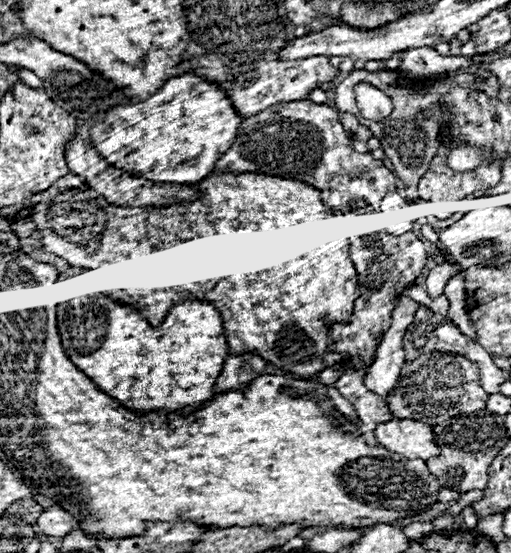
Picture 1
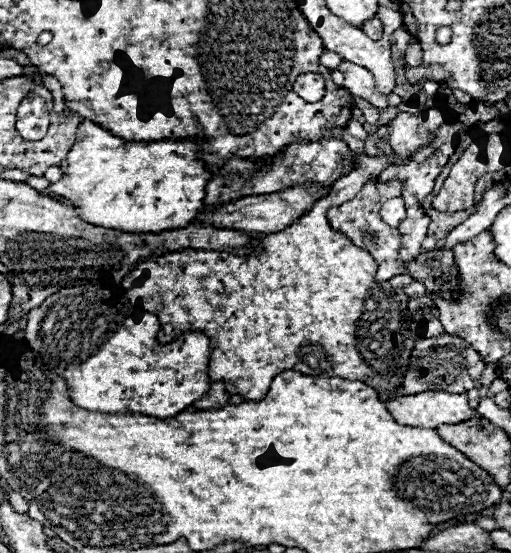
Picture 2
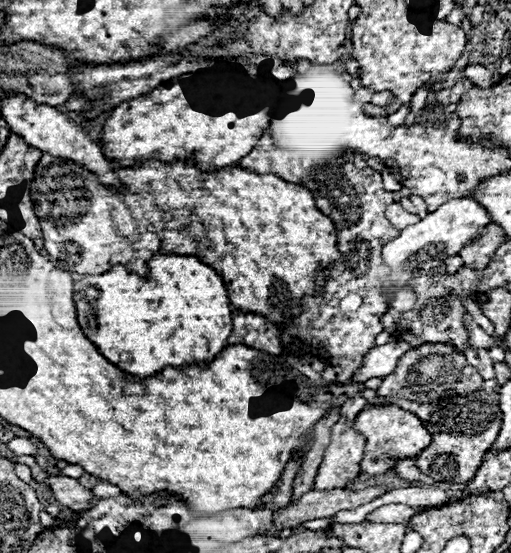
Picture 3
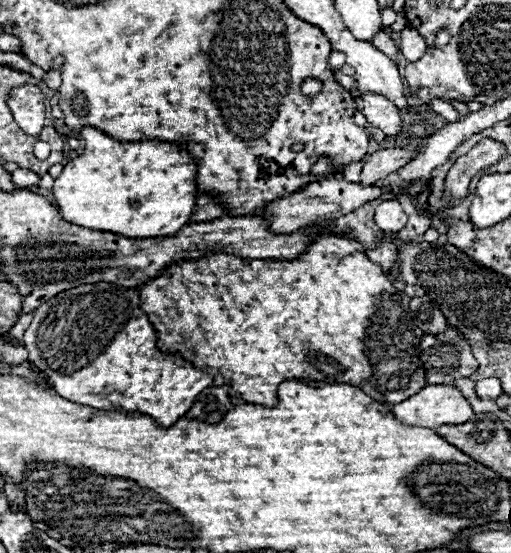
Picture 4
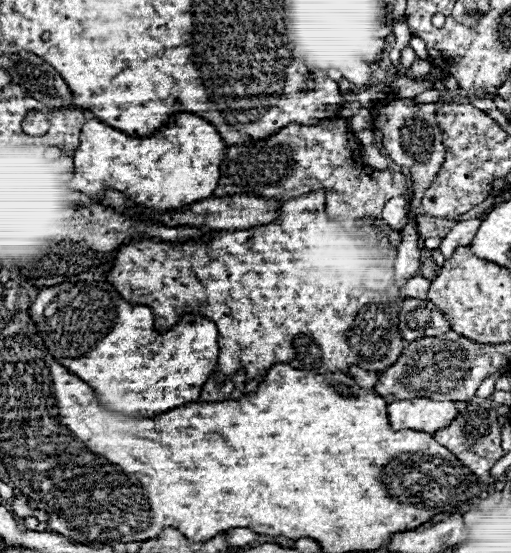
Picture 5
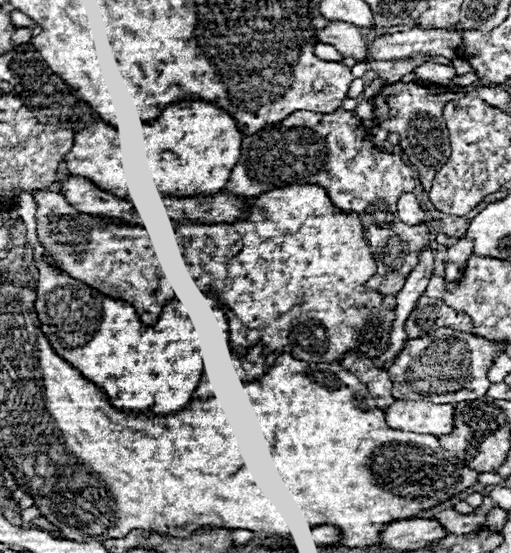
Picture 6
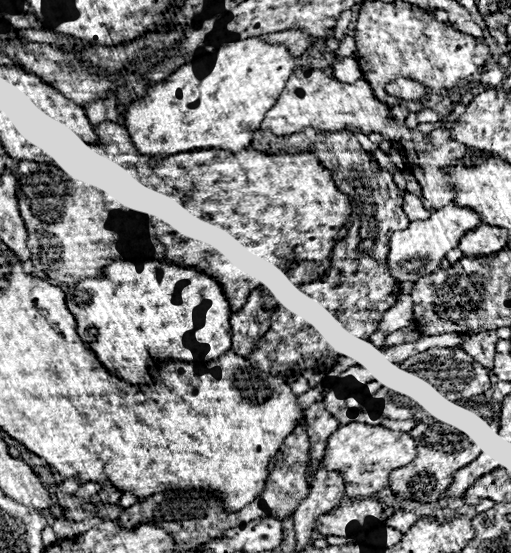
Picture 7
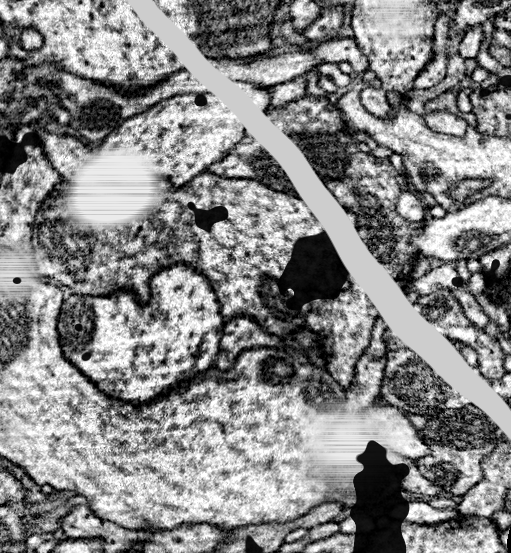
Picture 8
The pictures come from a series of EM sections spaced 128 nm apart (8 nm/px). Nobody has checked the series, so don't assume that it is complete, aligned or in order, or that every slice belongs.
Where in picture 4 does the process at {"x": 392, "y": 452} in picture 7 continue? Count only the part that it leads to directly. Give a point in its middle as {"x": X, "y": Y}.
{"x": 433, "y": 406}

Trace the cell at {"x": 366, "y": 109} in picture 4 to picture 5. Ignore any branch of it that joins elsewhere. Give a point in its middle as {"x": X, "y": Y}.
{"x": 355, "y": 70}

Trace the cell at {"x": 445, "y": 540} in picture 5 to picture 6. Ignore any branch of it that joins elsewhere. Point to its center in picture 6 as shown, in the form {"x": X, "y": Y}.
{"x": 407, "y": 534}

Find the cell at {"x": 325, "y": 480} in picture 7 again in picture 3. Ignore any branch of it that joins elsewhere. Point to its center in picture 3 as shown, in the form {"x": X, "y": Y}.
{"x": 341, "y": 464}

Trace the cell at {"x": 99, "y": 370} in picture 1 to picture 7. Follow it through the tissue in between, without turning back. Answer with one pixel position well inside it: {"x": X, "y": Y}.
{"x": 145, "y": 310}

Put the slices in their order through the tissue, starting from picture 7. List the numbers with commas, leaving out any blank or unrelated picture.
7, 3, 8, 1, 6, 5, 2, 4

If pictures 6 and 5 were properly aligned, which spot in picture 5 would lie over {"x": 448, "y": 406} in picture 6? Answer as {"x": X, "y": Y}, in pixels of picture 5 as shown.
{"x": 440, "y": 409}

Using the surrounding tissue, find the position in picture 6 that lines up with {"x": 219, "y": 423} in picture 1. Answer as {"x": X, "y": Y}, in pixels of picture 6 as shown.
{"x": 202, "y": 412}

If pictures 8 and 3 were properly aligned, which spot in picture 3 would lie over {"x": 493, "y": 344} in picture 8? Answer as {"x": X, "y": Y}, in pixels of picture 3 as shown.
{"x": 486, "y": 345}

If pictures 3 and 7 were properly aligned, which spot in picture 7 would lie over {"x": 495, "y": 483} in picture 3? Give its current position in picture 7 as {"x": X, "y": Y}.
{"x": 473, "y": 500}

